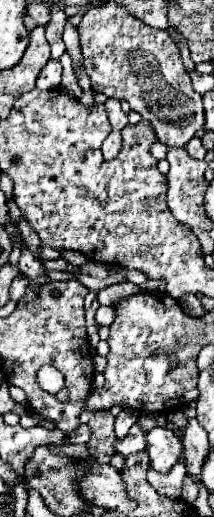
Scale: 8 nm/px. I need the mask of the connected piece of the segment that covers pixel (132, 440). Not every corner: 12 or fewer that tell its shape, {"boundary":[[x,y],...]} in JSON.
{"boundary":[[133,424],[115,448],[123,456],[143,452],[147,448],[145,430]]}

